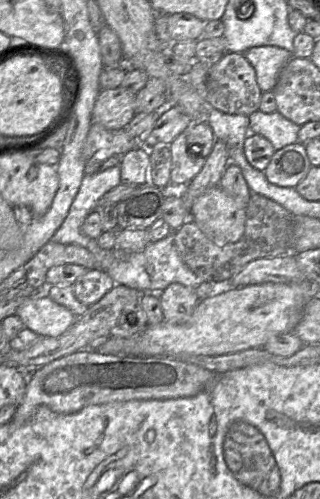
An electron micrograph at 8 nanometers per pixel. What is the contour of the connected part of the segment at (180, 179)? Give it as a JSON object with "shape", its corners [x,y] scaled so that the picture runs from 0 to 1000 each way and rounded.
{"shape":[[[578,259],[531,289],[538,311],[531,371],[556,377],[556,383],[575,377],[625,345],[644,323],[638,315],[606,315],[591,309],[588,265],[591,259]]]}

